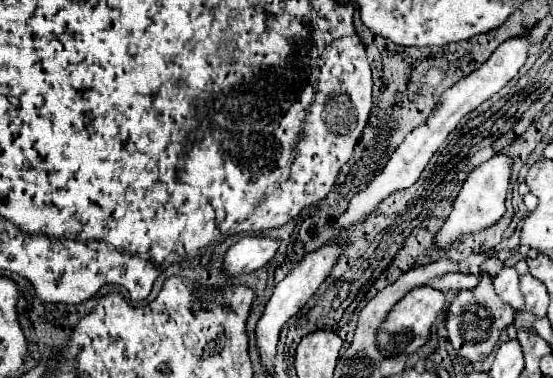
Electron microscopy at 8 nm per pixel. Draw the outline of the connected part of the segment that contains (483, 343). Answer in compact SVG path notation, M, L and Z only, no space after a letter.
M480 272L480 282L472 290L460 290L456 300L450 304L446 312L446 332L448 340L454 346L454 350L468 358L470 362L478 362L486 358L492 348L496 346L502 330L514 322L514 310L510 304L502 302L498 294L494 292L492 278L486 272Z

